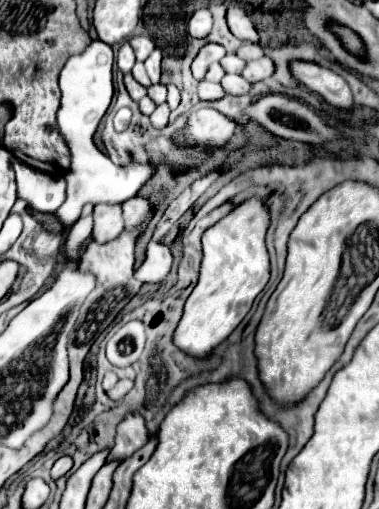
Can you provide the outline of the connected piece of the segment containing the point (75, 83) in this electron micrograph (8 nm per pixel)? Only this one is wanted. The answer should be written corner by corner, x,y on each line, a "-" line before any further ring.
94,40
82,54
70,56
66,66
60,72
62,98
60,98
60,108
56,114
56,124
66,146
70,146
70,170
64,174
66,202
54,215
64,230
74,226
74,220
82,216
82,208
86,204
92,204
92,206
122,204
138,196
140,188
156,174
156,166
152,166
150,162
144,162
144,164
128,162
124,166
118,166
106,154
102,154
92,142
92,136
106,108
110,106
112,94
114,94
112,64
114,64
112,48
100,40

